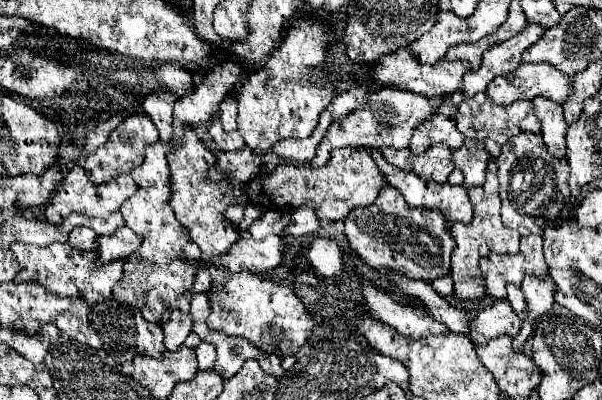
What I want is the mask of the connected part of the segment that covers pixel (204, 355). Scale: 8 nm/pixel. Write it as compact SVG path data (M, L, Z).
M200 342L200 346L196 348L196 356L198 356L198 366L200 368L212 368L214 360L216 360L216 348L212 344Z

